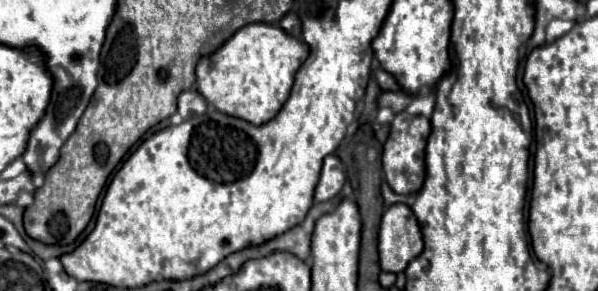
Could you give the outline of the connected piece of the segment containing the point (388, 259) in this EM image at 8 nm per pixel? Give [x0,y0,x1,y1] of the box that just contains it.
[379,205,423,273]

